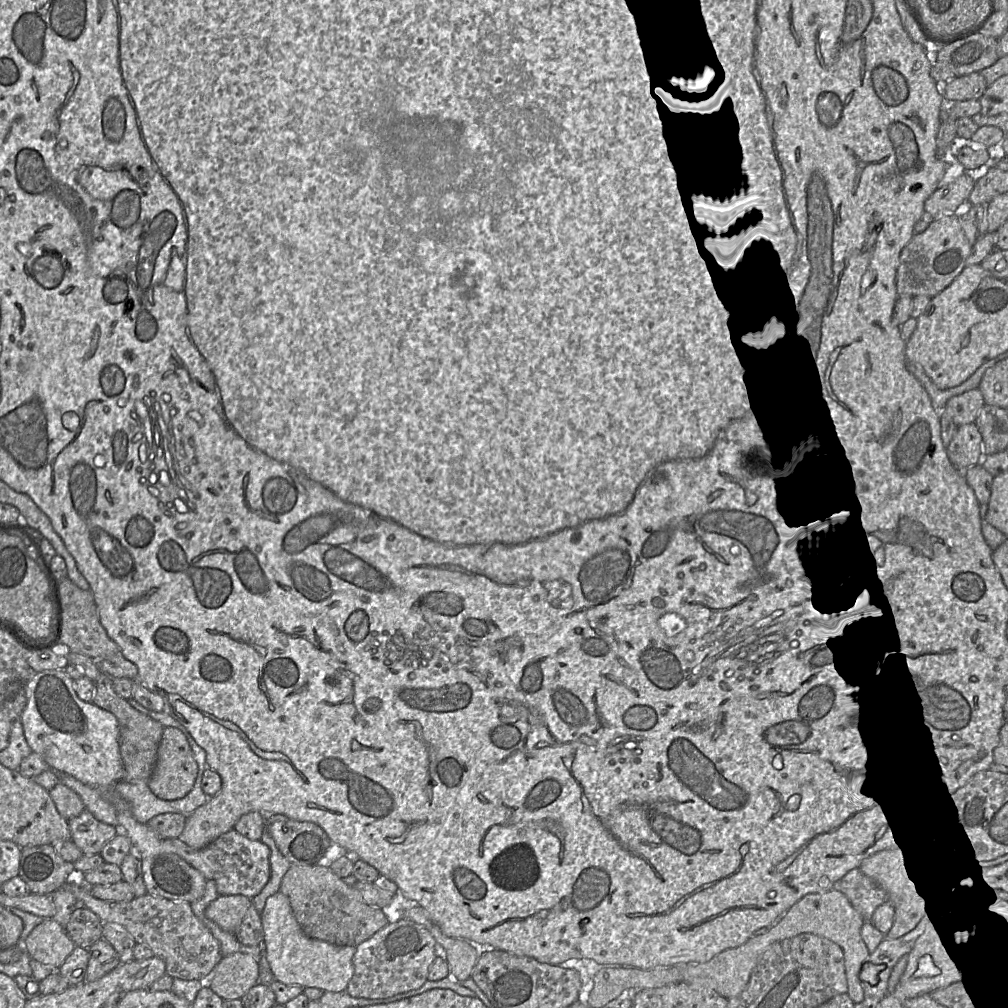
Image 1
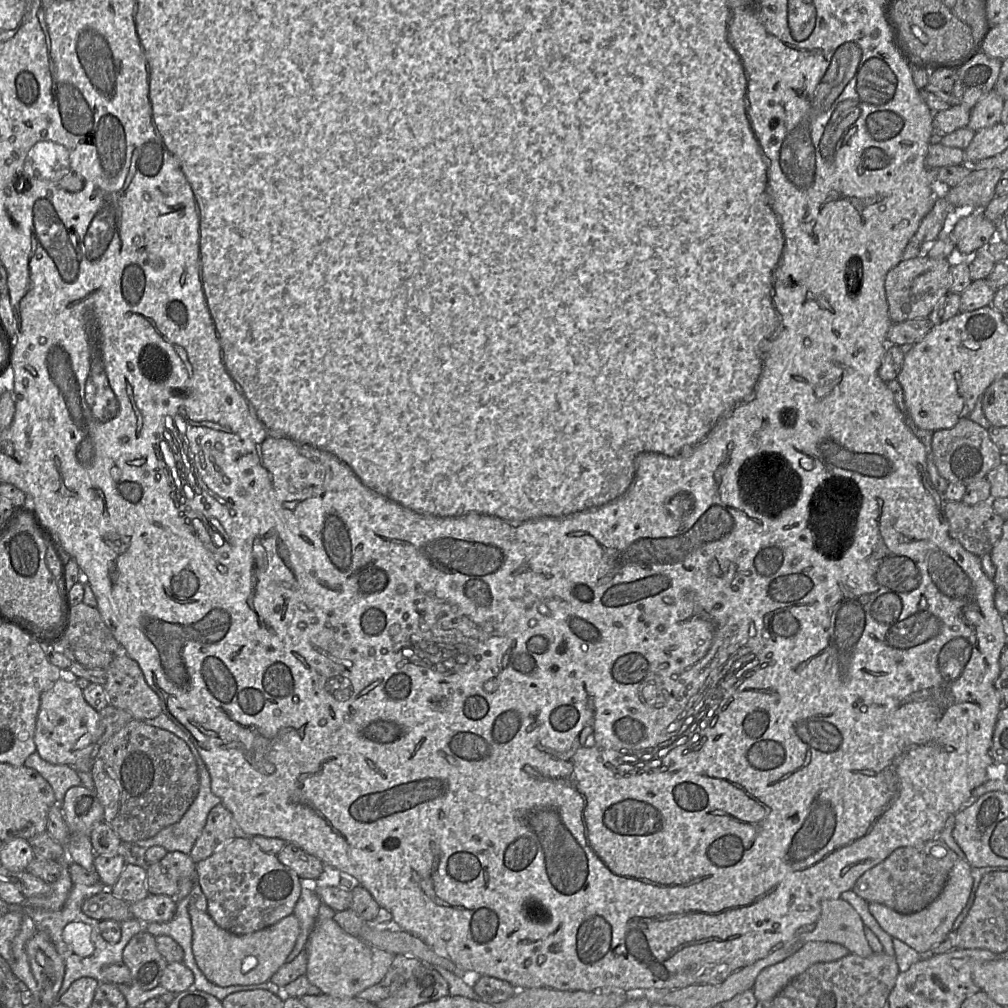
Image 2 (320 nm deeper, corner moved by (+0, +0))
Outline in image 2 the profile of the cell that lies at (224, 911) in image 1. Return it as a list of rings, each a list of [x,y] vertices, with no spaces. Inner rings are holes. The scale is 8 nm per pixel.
[[[190,906],[189,914],[195,961],[205,977],[221,987],[270,981],[276,971],[287,963],[300,932],[299,921],[293,914],[269,927],[245,935],[236,935],[220,928],[208,912],[201,911],[195,906]]]

